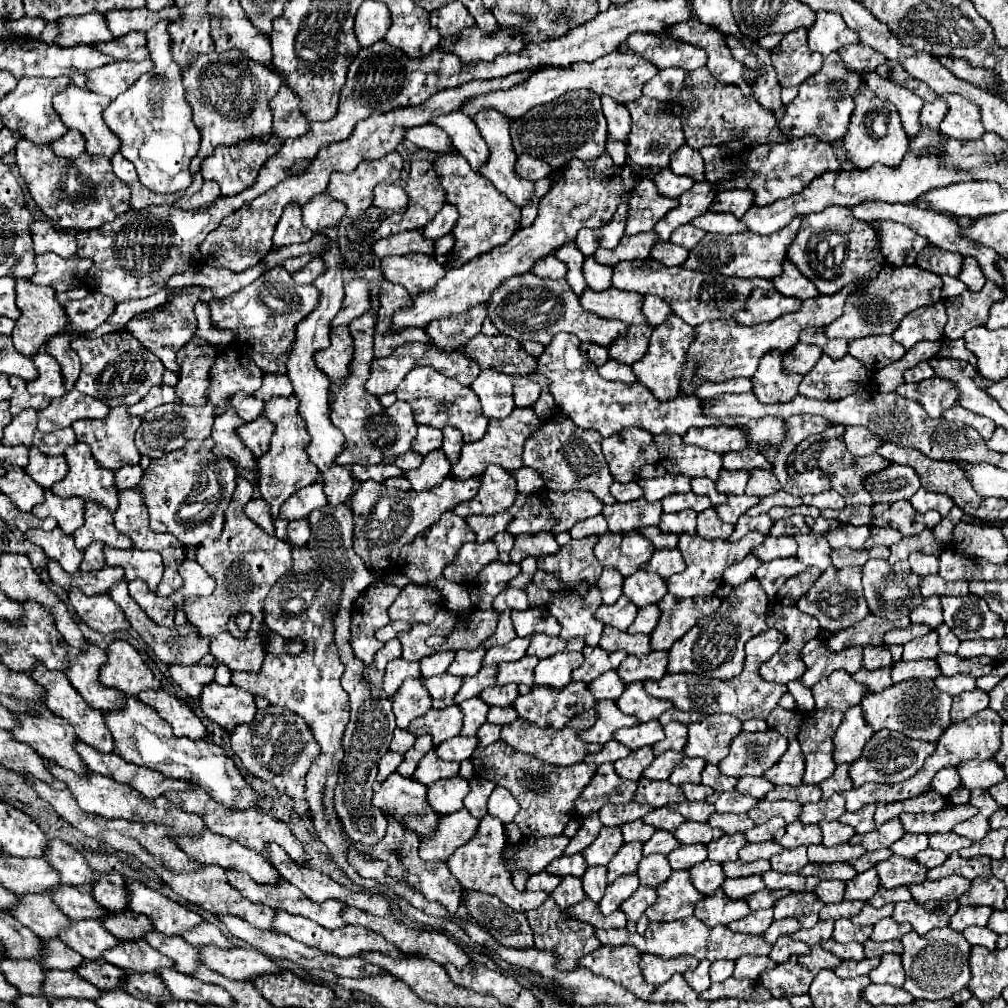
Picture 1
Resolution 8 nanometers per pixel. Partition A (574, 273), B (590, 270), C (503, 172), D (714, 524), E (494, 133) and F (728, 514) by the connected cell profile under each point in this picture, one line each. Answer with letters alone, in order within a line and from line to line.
A
B
C E
D
F

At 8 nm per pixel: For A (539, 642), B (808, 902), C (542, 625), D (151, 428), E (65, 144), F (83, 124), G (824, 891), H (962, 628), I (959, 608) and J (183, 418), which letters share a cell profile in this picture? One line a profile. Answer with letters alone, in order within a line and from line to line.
A
B
C
D J
E
F
G
H I

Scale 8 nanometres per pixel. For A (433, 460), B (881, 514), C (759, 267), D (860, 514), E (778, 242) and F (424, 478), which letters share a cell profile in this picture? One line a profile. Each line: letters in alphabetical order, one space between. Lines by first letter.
A F
B
C E
D

